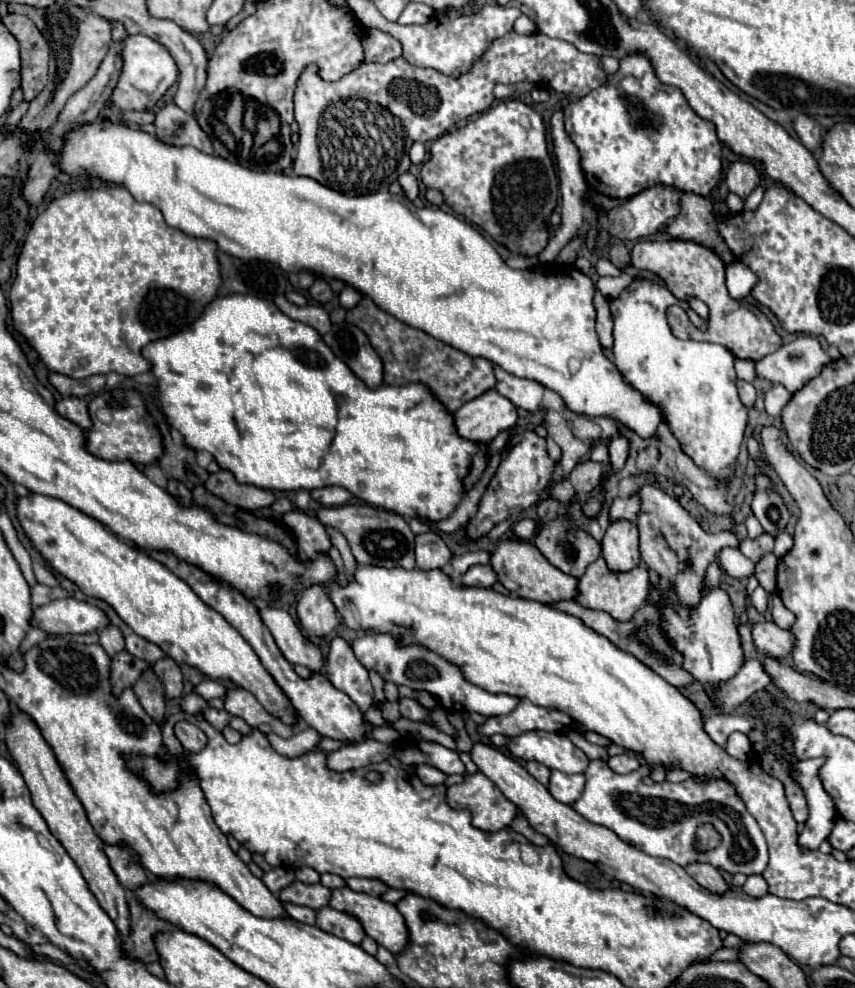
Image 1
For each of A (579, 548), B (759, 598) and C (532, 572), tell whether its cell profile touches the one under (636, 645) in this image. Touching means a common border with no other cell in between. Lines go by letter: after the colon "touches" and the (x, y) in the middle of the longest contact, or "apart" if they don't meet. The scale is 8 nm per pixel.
A: apart
B: apart
C: touches (561, 599)

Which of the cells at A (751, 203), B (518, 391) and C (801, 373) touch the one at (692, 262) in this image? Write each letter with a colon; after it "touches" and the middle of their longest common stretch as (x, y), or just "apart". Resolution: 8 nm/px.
A: apart
B: apart
C: touches (768, 354)

